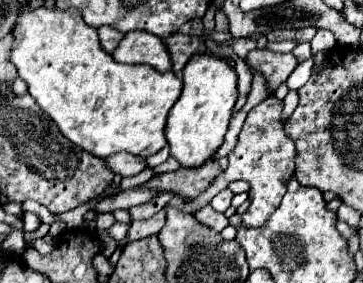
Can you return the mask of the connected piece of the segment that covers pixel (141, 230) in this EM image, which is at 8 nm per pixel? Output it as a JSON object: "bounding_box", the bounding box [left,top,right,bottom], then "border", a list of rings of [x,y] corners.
{"bounding_box":[117,210,165,246],"border":[[[161,210],[157,216],[153,216],[149,220],[131,222],[125,240],[123,242],[117,242],[117,246],[125,246],[129,242],[135,242],[135,240],[141,240],[141,238],[149,238],[149,236],[157,234],[163,228],[163,224],[165,224],[165,210]]]}

